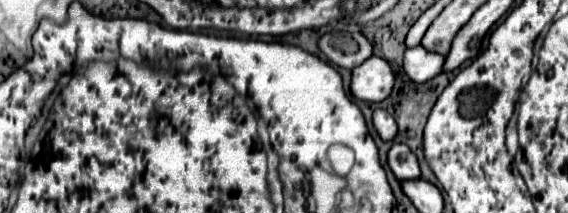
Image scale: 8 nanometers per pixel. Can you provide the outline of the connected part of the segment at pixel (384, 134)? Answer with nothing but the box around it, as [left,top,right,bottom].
[372,108,398,140]

